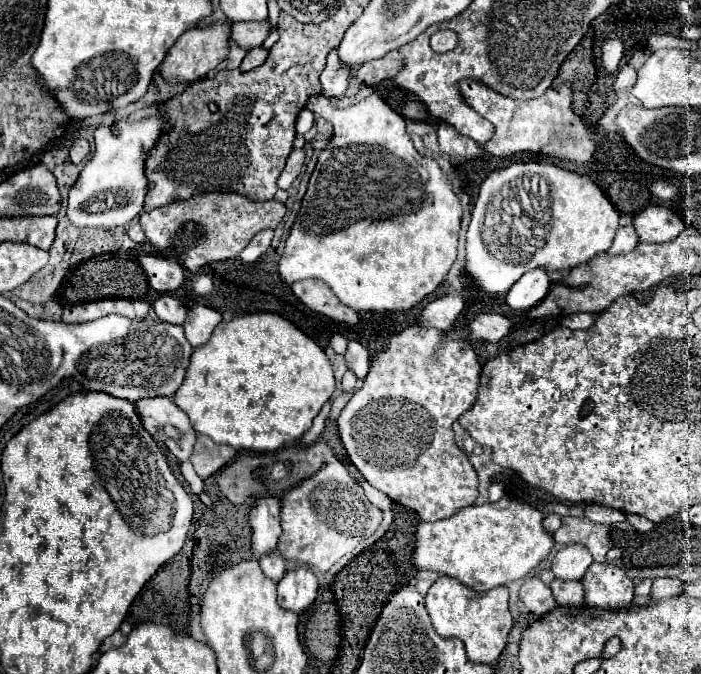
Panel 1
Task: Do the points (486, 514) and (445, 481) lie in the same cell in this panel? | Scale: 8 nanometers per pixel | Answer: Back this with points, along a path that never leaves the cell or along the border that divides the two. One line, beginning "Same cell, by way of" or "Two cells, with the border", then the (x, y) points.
Two cells, with the border (423, 521), (437, 522), (457, 514), (458, 510), (463, 510), (468, 506), (476, 504)

